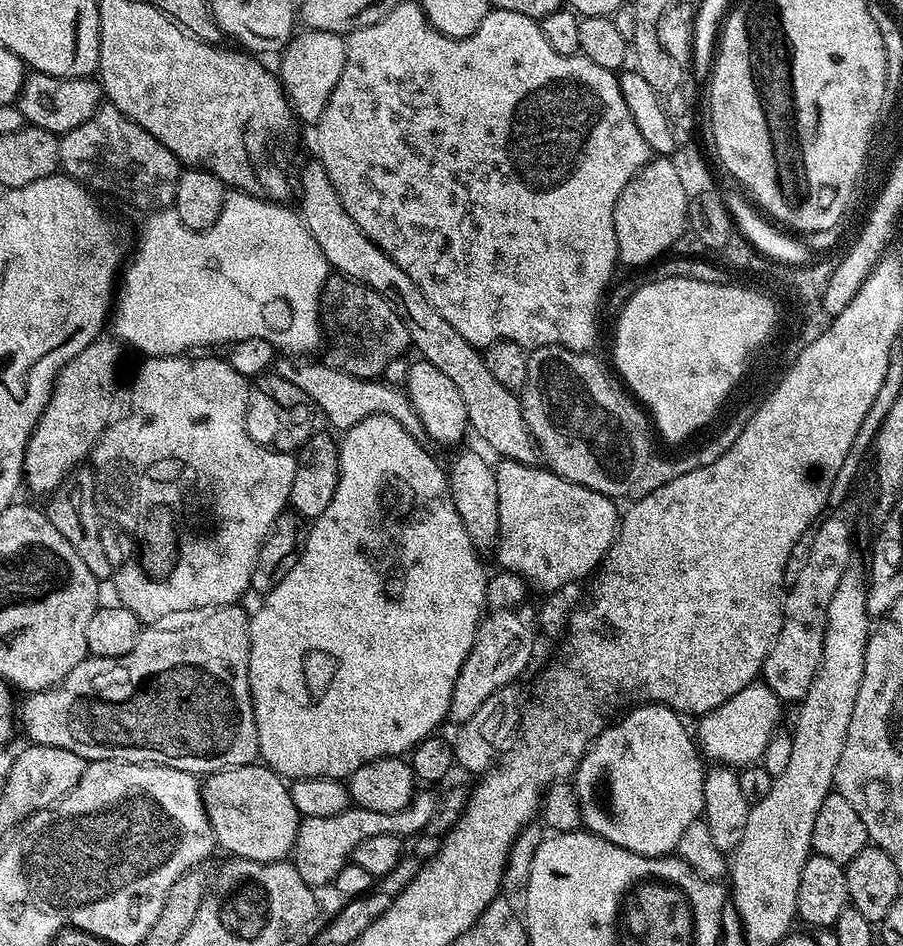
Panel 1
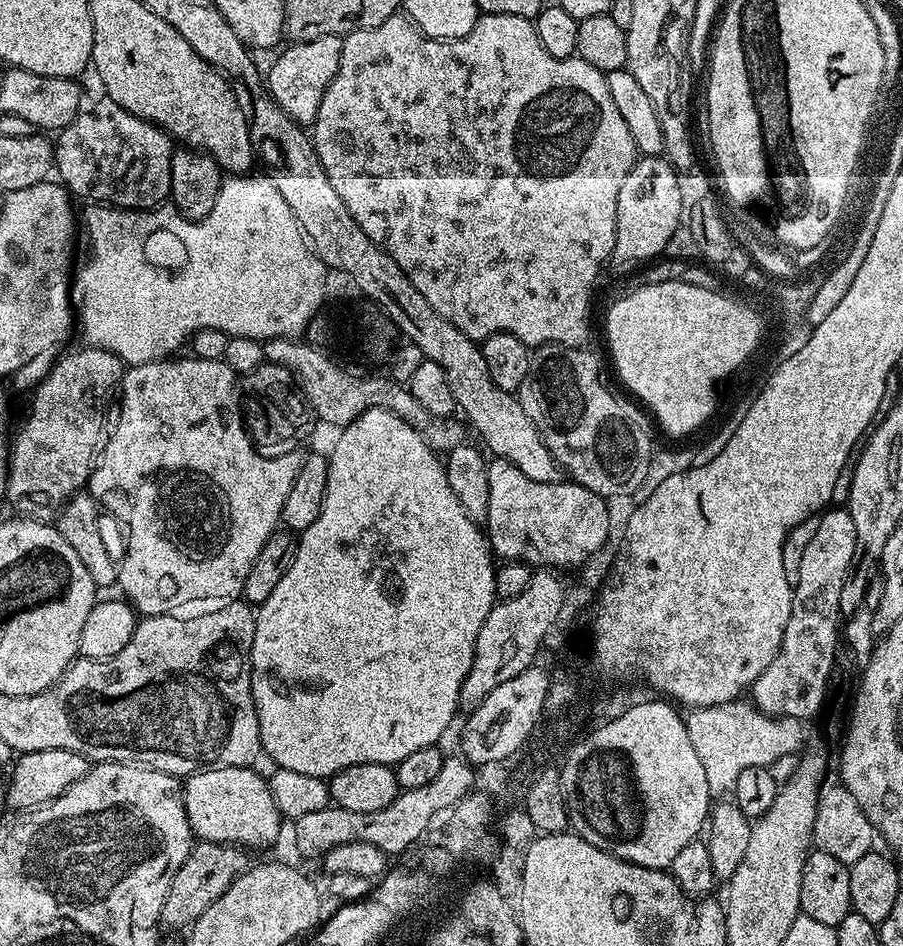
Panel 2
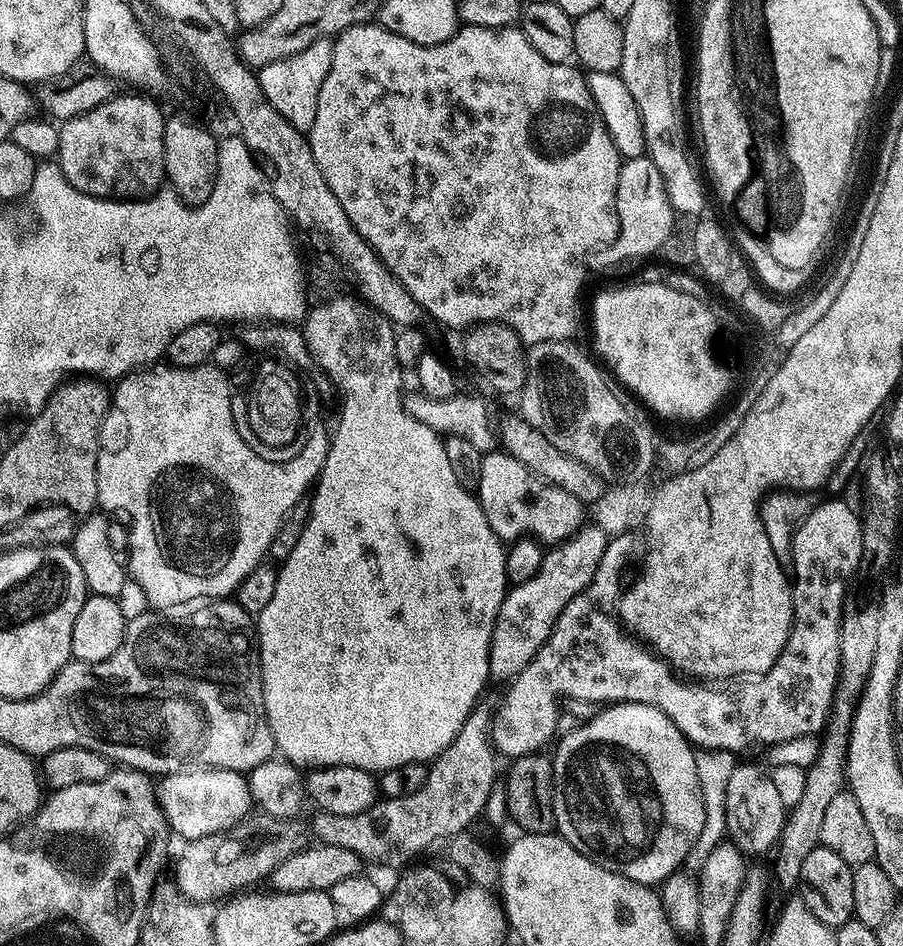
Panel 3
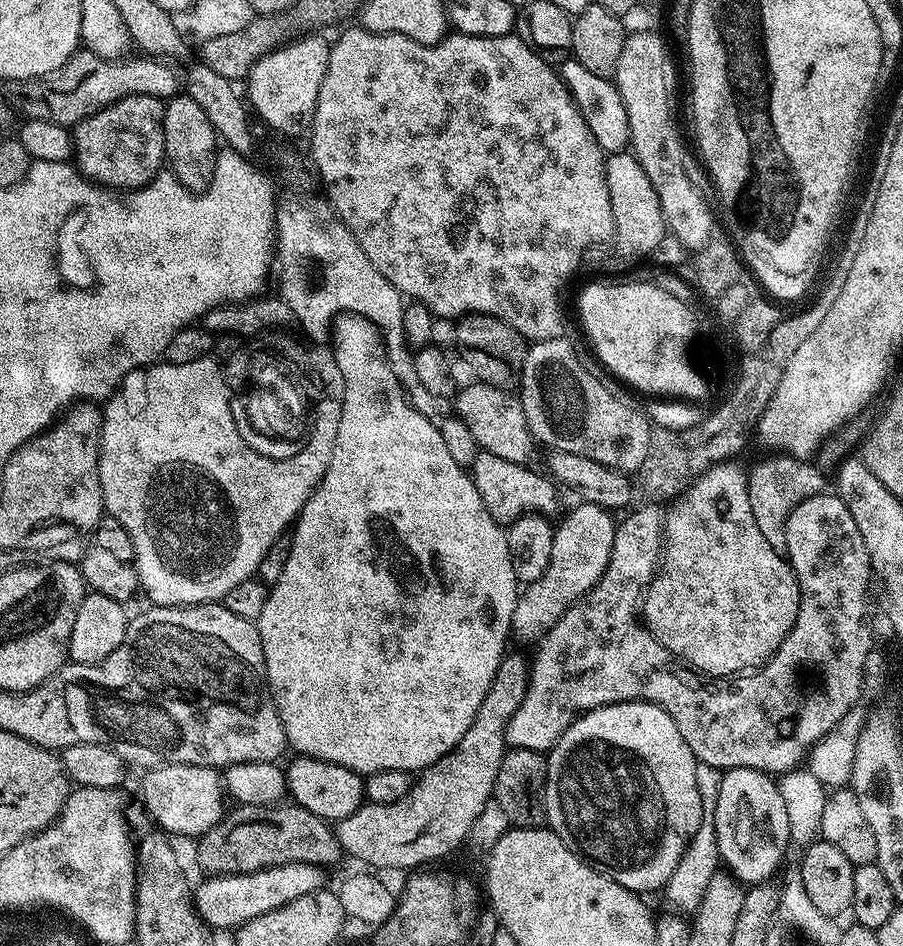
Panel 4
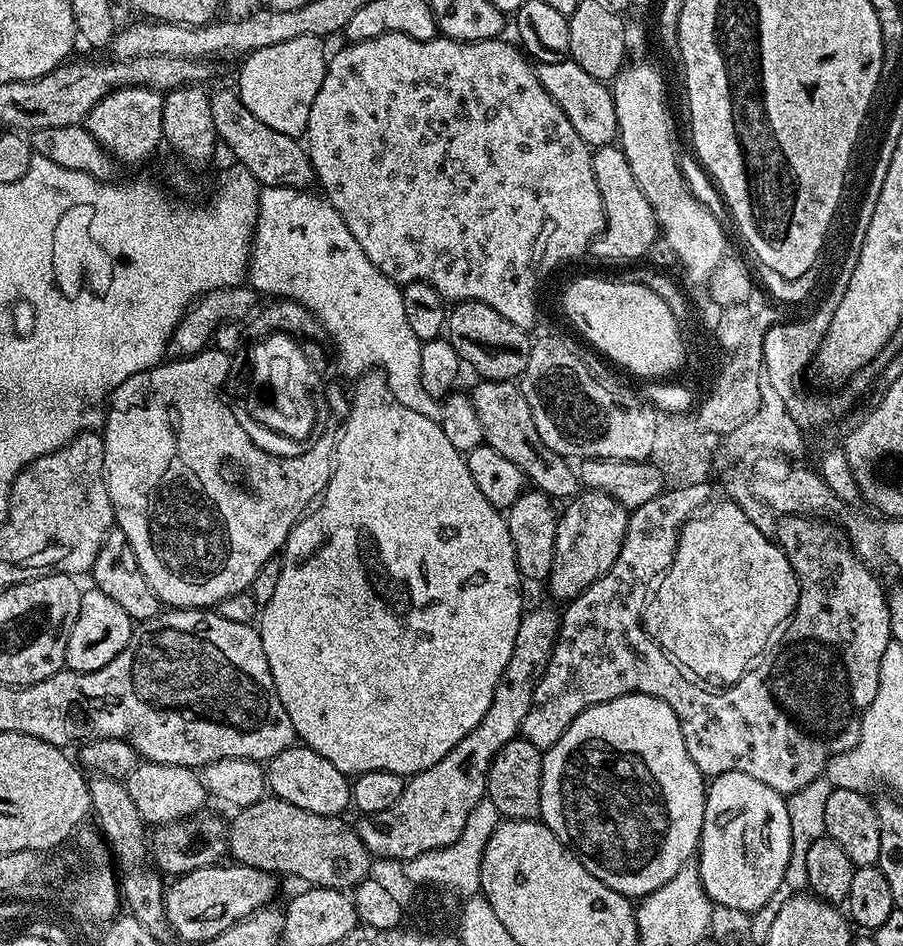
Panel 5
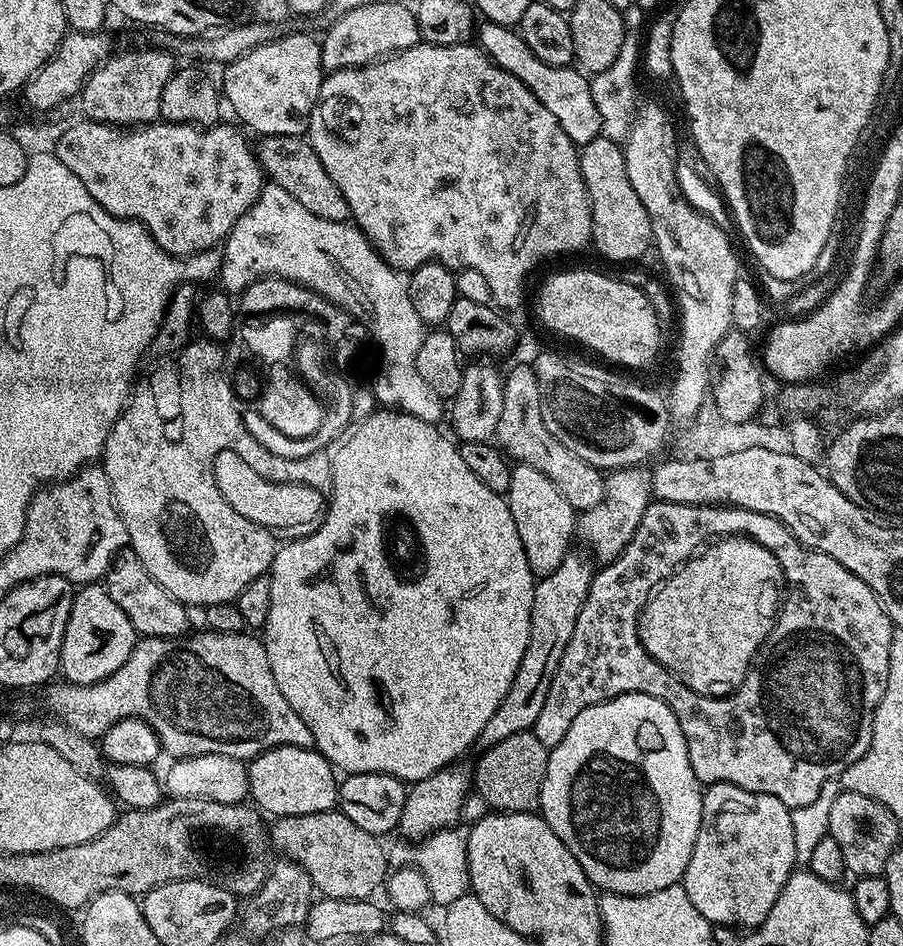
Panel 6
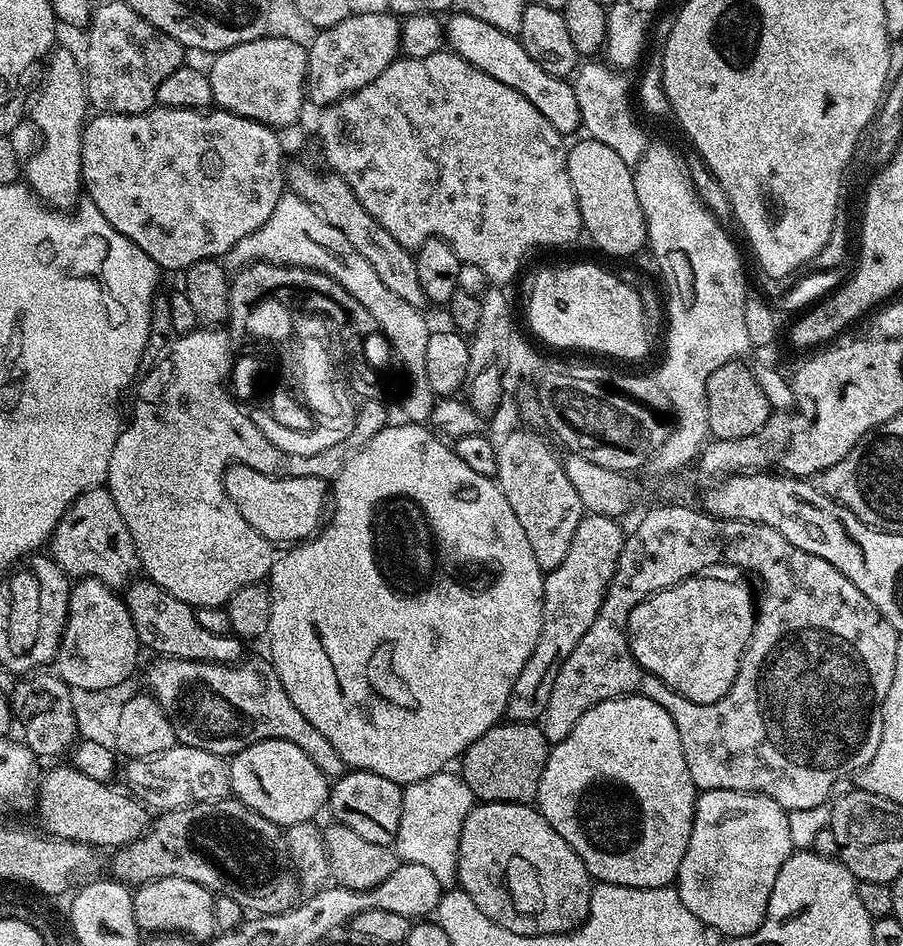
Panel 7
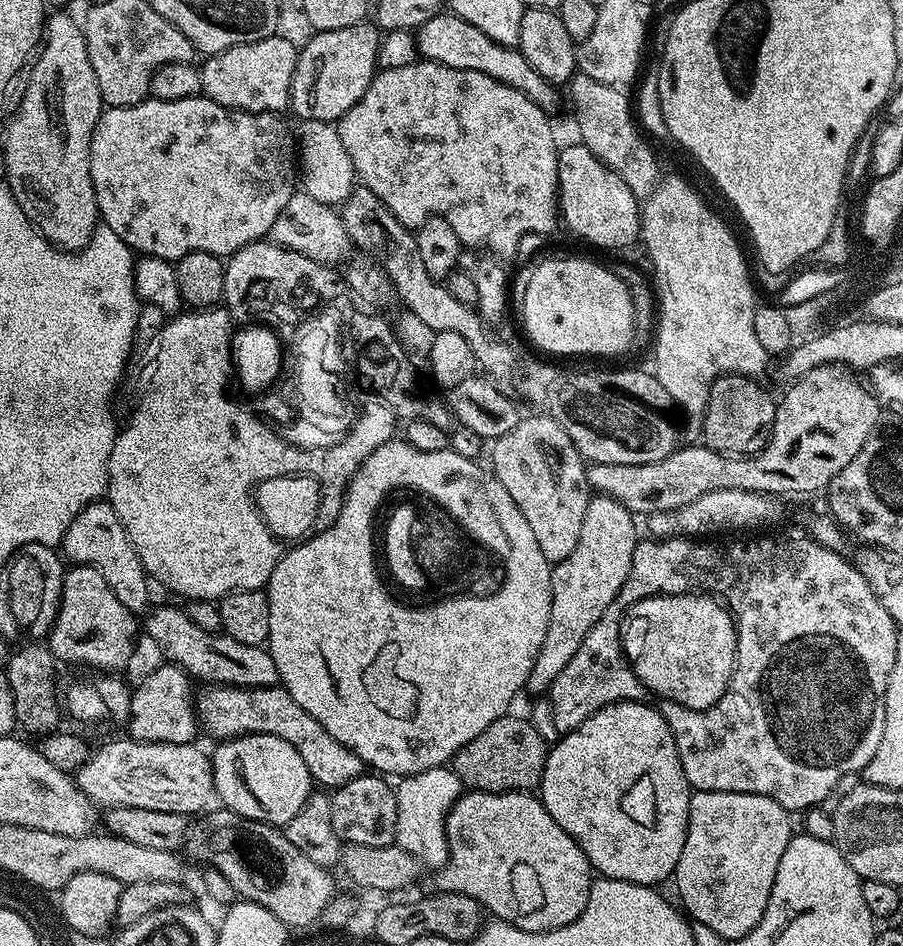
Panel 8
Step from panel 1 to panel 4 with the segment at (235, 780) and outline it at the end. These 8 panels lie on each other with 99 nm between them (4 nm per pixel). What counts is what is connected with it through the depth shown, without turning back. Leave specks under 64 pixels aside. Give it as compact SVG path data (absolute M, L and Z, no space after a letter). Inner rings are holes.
M167 764L161 768L153 768L143 773L144 781L140 784L140 792L144 795L144 808L157 820L165 833L177 832L180 836L199 838L211 828L221 823L225 815L226 784L221 773L214 768L199 768L193 764Z

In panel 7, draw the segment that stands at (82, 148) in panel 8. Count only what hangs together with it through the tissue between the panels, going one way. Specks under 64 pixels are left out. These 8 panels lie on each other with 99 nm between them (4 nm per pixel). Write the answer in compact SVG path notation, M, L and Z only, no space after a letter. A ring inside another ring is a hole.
M57 47L47 57L48 69L44 72L40 93L37 94L36 101L30 104L30 120L36 123L37 130L44 135L44 141L41 142L40 149L29 160L27 157L22 172L26 177L28 187L40 197L47 207L71 210L76 207L82 196L80 178L82 138L80 136L84 132L90 105L84 85L86 72L81 61L79 64L74 53L59 48Z

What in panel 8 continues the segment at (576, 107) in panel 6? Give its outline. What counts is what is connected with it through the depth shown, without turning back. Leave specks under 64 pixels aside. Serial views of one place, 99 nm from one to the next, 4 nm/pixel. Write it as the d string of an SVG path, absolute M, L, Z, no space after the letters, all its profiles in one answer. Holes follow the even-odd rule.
M441 11L440 15L430 18L421 28L415 29L416 50L423 59L432 60L442 66L450 66L454 70L474 70L478 74L486 74L530 98L543 112L555 113L554 110L560 104L560 96L557 85L552 84L520 52L519 47L507 48L494 38L486 38L478 26L470 26L466 18L458 18L451 11Z

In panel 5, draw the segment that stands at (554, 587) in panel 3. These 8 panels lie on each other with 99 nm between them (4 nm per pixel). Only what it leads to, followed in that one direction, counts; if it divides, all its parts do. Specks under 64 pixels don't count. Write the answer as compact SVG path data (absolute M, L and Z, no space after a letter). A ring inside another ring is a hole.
M581 491L567 501L568 509L559 513L554 542L554 566L550 570L546 587L552 591L553 601L567 602L581 596L598 578L614 566L618 550L626 538L629 509L623 508L613 496L604 492Z

